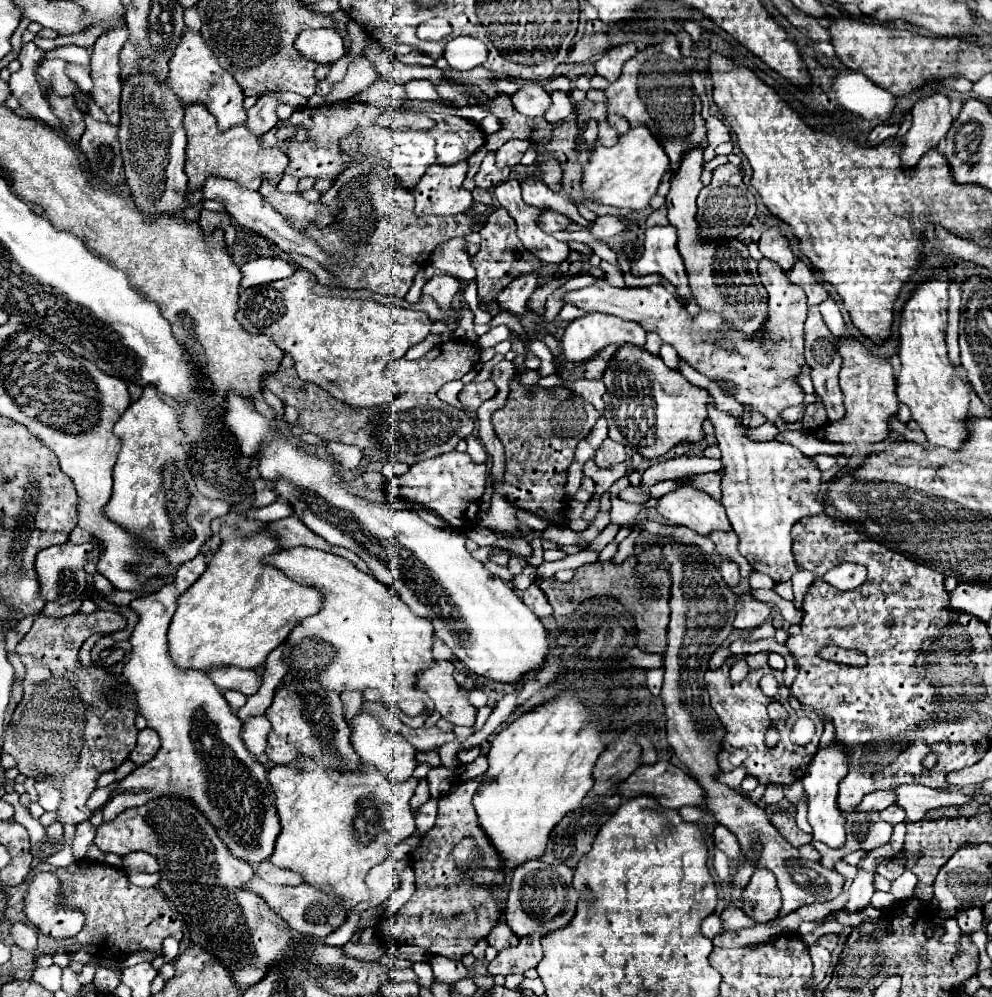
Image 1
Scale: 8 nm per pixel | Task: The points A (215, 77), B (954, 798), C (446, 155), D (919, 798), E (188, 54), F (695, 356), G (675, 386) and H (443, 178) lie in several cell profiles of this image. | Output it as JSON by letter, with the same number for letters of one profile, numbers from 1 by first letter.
{"A":1,"B":2,"C":3,"D":2,"E":1,"F":4,"G":5,"H":6}

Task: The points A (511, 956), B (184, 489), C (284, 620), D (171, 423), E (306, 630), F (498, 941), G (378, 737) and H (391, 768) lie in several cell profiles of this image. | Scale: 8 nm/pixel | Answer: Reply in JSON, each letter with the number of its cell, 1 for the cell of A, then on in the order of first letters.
{"A":1,"B":2,"C":3,"D":2,"E":4,"F":5,"G":6,"H":6}

